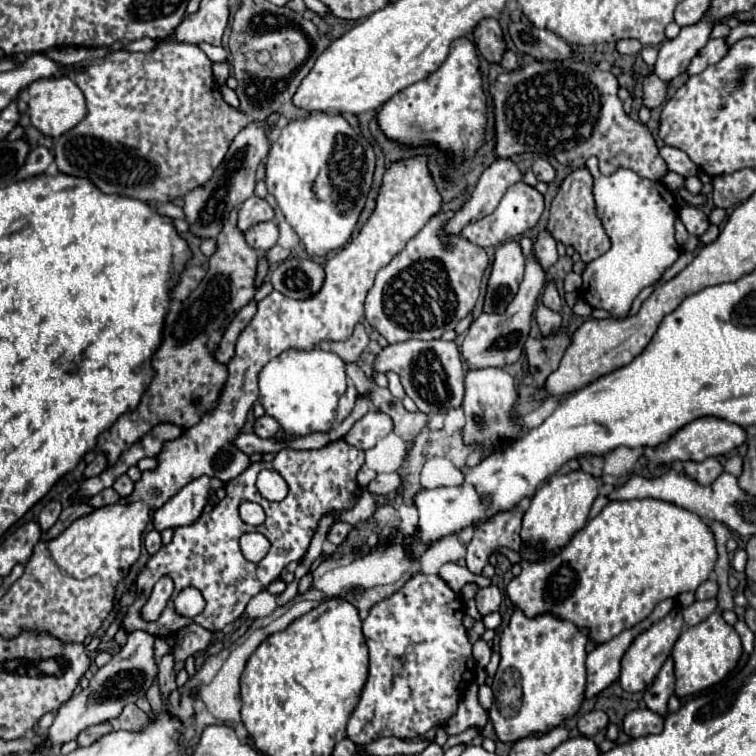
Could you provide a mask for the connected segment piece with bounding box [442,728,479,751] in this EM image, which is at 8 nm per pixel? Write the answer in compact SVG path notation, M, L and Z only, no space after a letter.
M469 728L459 735L449 736L447 742L442 747L444 751L459 744L469 744L477 735L479 731L477 728Z

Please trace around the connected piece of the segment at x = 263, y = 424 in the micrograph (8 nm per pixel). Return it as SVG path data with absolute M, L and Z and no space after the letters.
M265 414L265 416L261 416L261 418L257 418L257 424L255 424L255 434L257 436L261 436L261 438L271 438L271 436L275 436L277 432L279 432L279 422L273 418L273 416L269 416L269 414Z

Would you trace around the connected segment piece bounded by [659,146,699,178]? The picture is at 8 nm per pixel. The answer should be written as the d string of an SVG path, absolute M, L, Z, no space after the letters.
M663 146L659 150L659 154L661 154L661 158L665 160L665 164L667 164L667 168L671 172L677 172L677 174L681 174L685 178L699 174L699 168L691 162L691 158L683 150L673 148L673 146Z

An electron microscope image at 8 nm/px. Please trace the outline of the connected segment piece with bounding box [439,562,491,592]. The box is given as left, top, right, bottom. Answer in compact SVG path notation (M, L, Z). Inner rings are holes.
M443 564L441 570L439 570L439 576L455 590L459 592L465 584L469 582L476 583L480 588L491 585L491 579L484 577L483 575L471 574L465 566L459 566L459 564Z

